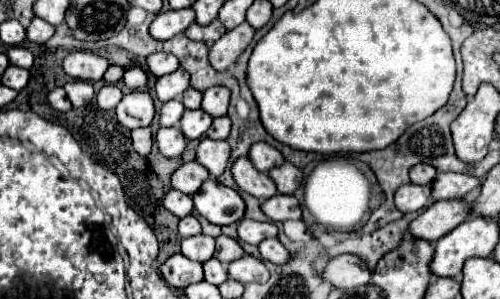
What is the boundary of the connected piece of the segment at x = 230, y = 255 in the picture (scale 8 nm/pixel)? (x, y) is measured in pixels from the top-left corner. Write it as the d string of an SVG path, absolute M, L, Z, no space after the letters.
M220 235L220 237L216 239L216 253L214 253L214 257L216 257L218 261L222 261L224 265L240 259L242 255L244 255L244 251L242 251L242 247L238 245L238 241L234 241L234 239L226 237L226 235Z

